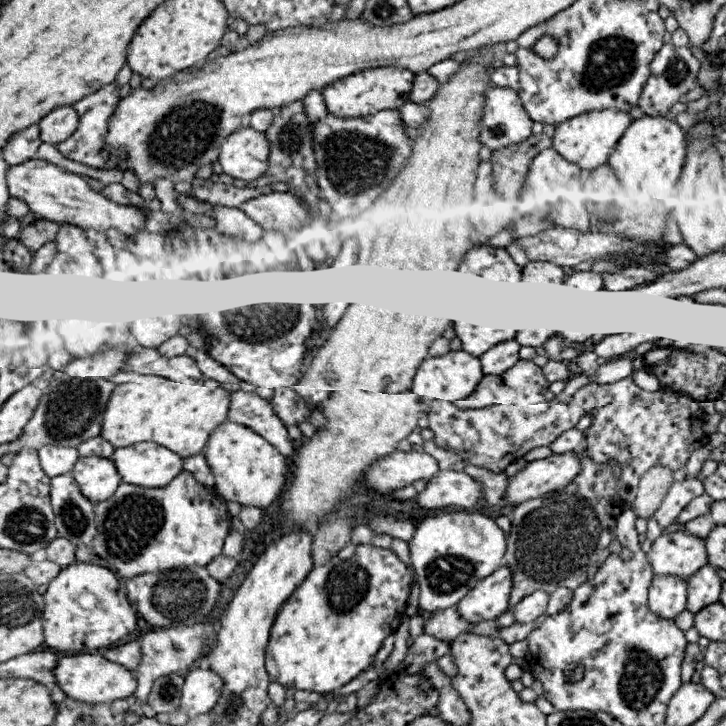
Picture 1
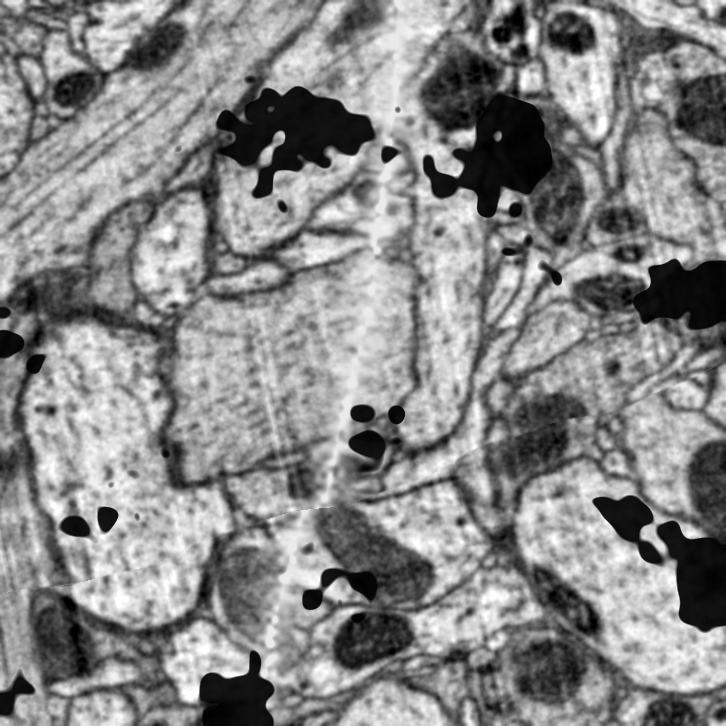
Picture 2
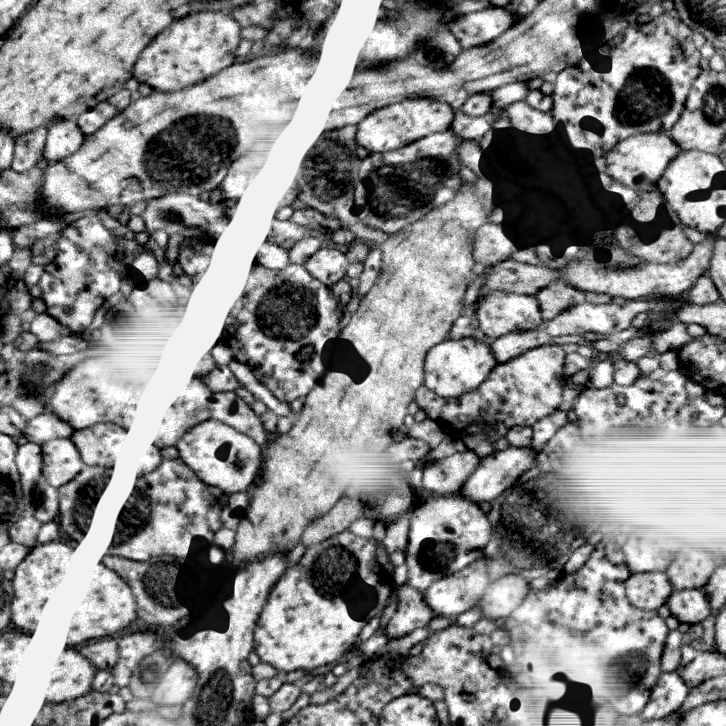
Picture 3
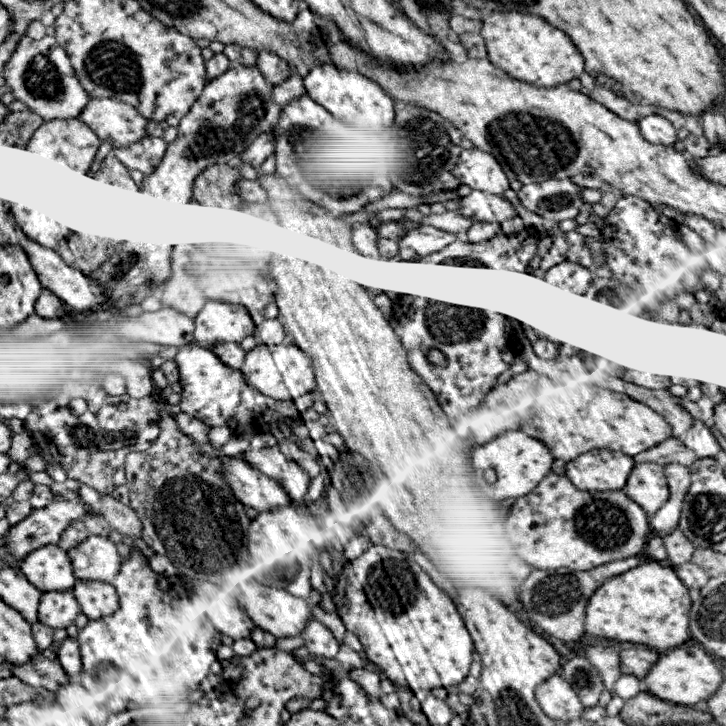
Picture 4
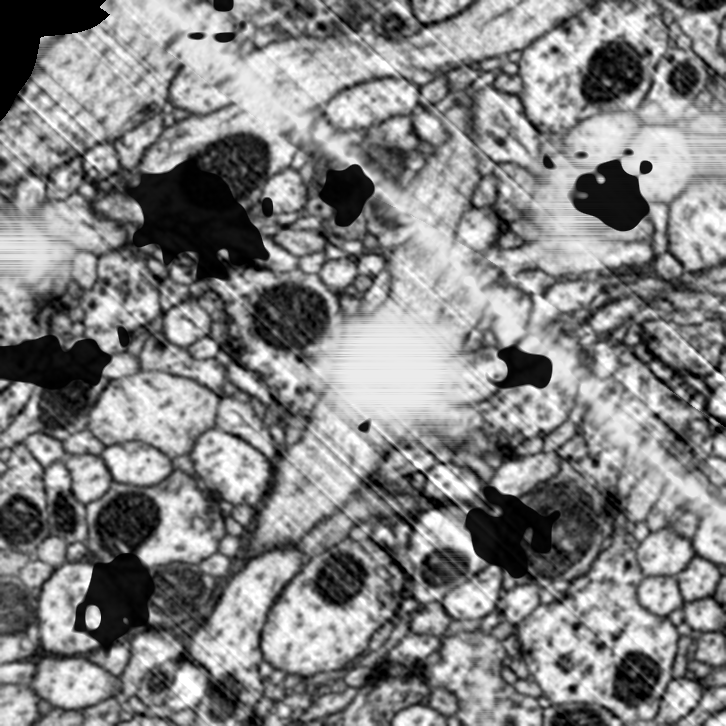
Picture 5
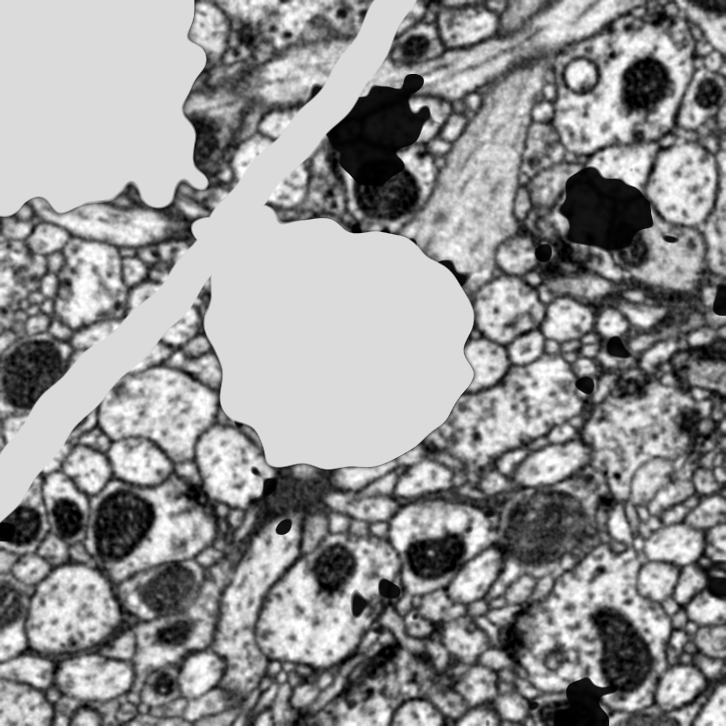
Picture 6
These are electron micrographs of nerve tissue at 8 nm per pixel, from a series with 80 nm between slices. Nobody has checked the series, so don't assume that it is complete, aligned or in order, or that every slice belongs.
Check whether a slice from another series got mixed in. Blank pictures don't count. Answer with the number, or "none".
2

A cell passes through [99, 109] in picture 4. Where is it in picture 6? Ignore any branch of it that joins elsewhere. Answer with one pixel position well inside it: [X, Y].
[621, 172]

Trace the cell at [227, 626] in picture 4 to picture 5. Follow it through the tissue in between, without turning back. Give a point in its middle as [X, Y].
[515, 606]

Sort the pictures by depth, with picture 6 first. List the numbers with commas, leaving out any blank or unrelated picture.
6, 1, 5, 3, 4

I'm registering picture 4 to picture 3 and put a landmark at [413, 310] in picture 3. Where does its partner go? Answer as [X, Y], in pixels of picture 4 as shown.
[320, 314]

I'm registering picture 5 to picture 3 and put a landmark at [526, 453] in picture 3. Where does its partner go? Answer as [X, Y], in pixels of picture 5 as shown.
[536, 463]

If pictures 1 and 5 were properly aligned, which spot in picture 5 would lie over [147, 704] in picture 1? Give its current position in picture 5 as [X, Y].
[141, 702]

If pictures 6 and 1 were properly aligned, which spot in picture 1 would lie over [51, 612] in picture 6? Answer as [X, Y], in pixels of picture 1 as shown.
[62, 611]

